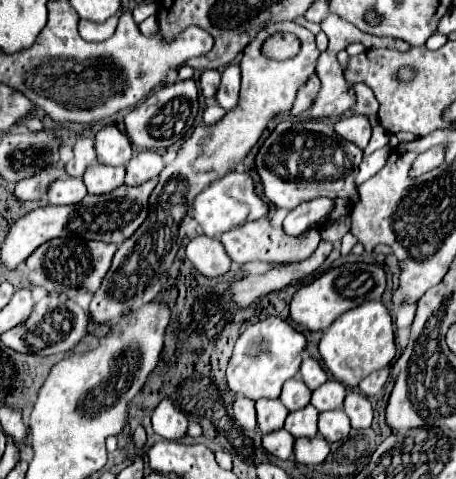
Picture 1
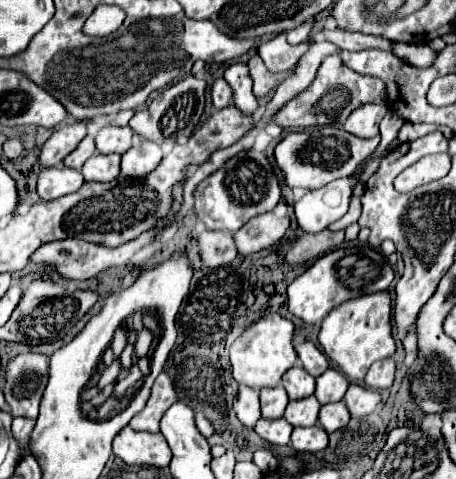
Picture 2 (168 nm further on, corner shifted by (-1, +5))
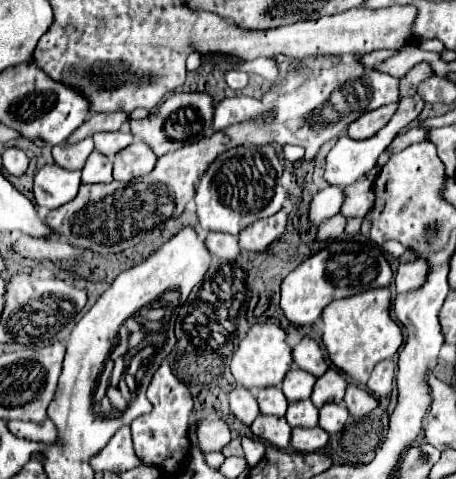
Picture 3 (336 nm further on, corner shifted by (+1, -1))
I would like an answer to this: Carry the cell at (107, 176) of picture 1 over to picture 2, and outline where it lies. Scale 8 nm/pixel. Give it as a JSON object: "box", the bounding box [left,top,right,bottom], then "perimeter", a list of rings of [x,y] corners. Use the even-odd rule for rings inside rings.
{"box":[83,153,121,183],"perimeter":[[[95,153],[85,161],[83,177],[85,181],[101,181],[101,183],[113,181],[119,177],[119,163],[121,163],[119,155]]]}

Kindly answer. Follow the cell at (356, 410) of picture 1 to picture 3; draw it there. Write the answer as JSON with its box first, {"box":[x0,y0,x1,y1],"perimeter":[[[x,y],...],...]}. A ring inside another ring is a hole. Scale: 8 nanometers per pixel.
{"box":[345,385,377,417],"perimeter":[[[349,385],[345,393],[345,407],[353,417],[363,417],[377,407],[377,399],[359,385]]]}

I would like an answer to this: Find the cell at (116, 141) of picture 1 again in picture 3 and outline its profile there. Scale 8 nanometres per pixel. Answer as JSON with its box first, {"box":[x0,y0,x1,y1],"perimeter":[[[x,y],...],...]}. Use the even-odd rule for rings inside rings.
{"box":[93,131,133,157],"perimeter":[[[117,131],[117,133],[95,133],[93,139],[95,139],[97,151],[101,151],[107,157],[113,157],[115,153],[125,149],[133,141],[133,135],[121,133],[121,131]]]}

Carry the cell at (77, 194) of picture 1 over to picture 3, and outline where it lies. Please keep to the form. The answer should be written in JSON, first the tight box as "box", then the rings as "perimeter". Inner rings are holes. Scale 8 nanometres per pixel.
{"box":[35,165,81,209],"perimeter":[[[45,165],[35,175],[35,199],[37,205],[57,209],[69,203],[81,185],[81,171],[67,171],[59,165]]]}

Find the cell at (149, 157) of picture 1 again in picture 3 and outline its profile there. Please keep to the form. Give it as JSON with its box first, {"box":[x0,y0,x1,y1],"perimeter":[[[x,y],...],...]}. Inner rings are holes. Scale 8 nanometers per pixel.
{"box":[113,141,155,181],"perimeter":[[[133,141],[129,147],[119,151],[113,161],[113,177],[117,181],[129,181],[141,175],[147,175],[155,167],[155,153],[147,143],[143,141]]]}

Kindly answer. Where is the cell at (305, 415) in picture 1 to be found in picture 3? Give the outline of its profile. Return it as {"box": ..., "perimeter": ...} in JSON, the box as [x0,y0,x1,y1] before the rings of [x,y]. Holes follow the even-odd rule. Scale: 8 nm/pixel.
{"box":[285,399,319,427],"perimeter":[[[311,399],[305,401],[295,401],[289,405],[285,419],[291,427],[317,427],[317,419],[319,419],[319,411],[317,407],[311,403]]]}

